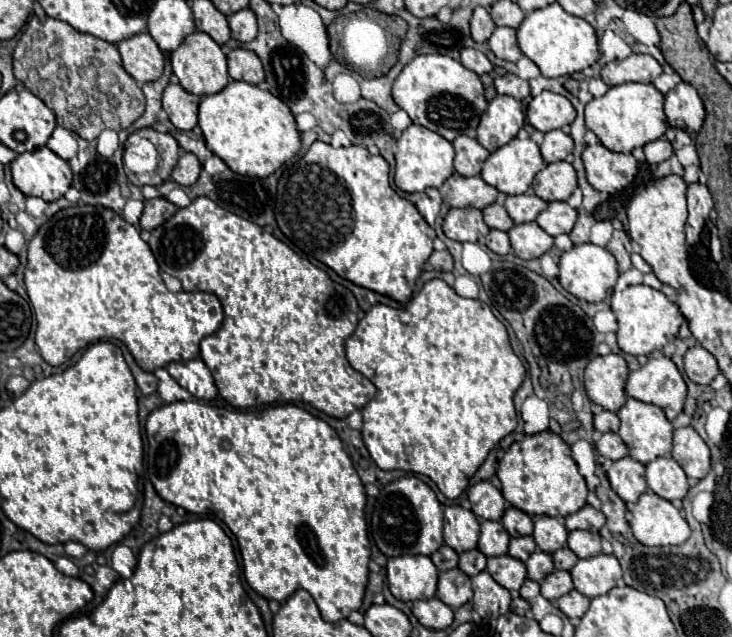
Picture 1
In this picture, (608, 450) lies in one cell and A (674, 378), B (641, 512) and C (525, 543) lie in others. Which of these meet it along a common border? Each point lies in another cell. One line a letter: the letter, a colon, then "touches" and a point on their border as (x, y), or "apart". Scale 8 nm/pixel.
A: apart
B: apart
C: apart

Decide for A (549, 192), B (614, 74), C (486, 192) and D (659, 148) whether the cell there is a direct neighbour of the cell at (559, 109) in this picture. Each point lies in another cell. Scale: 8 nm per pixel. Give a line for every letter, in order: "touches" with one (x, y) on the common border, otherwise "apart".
A: apart
B: apart
C: apart
D: apart

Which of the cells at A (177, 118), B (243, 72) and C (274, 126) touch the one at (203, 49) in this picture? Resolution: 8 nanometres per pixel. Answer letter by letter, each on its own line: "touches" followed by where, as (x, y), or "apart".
A: touches (185, 89)
B: touches (227, 67)
C: touches (217, 92)

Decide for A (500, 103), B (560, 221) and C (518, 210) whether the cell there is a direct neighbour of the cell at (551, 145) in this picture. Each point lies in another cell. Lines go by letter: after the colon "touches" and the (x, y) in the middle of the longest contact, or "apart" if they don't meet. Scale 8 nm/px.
A: apart
B: apart
C: apart

